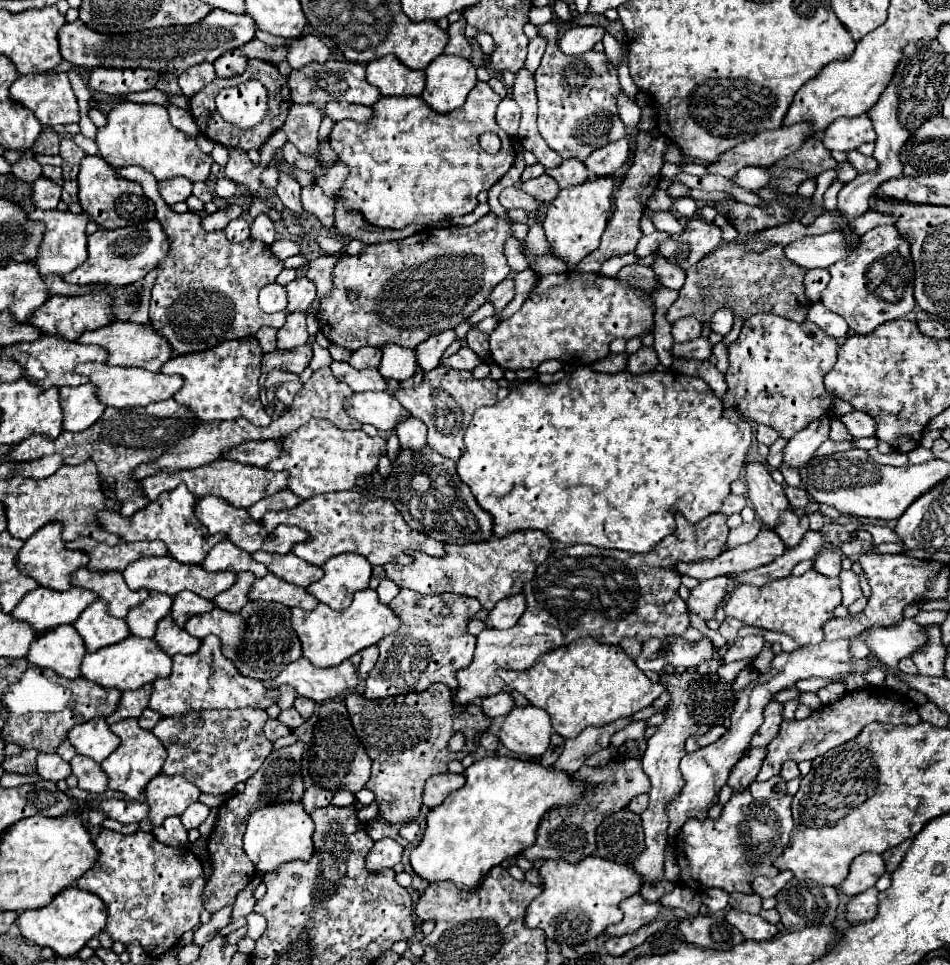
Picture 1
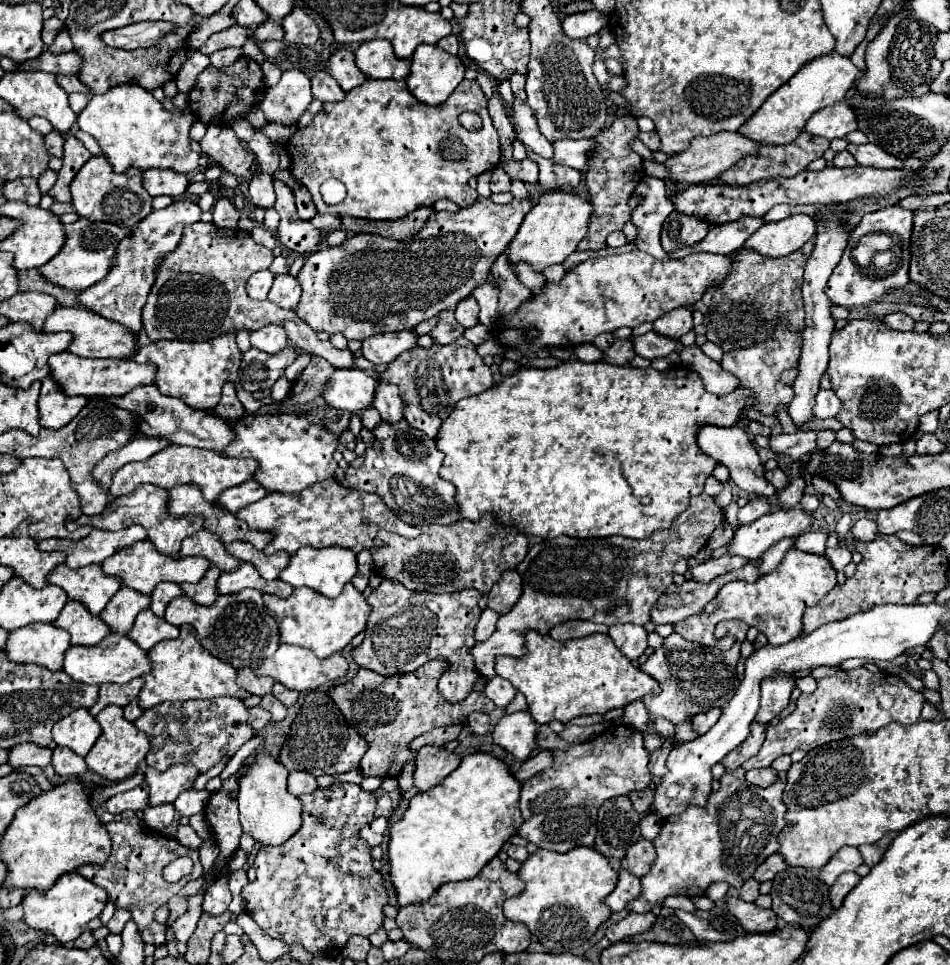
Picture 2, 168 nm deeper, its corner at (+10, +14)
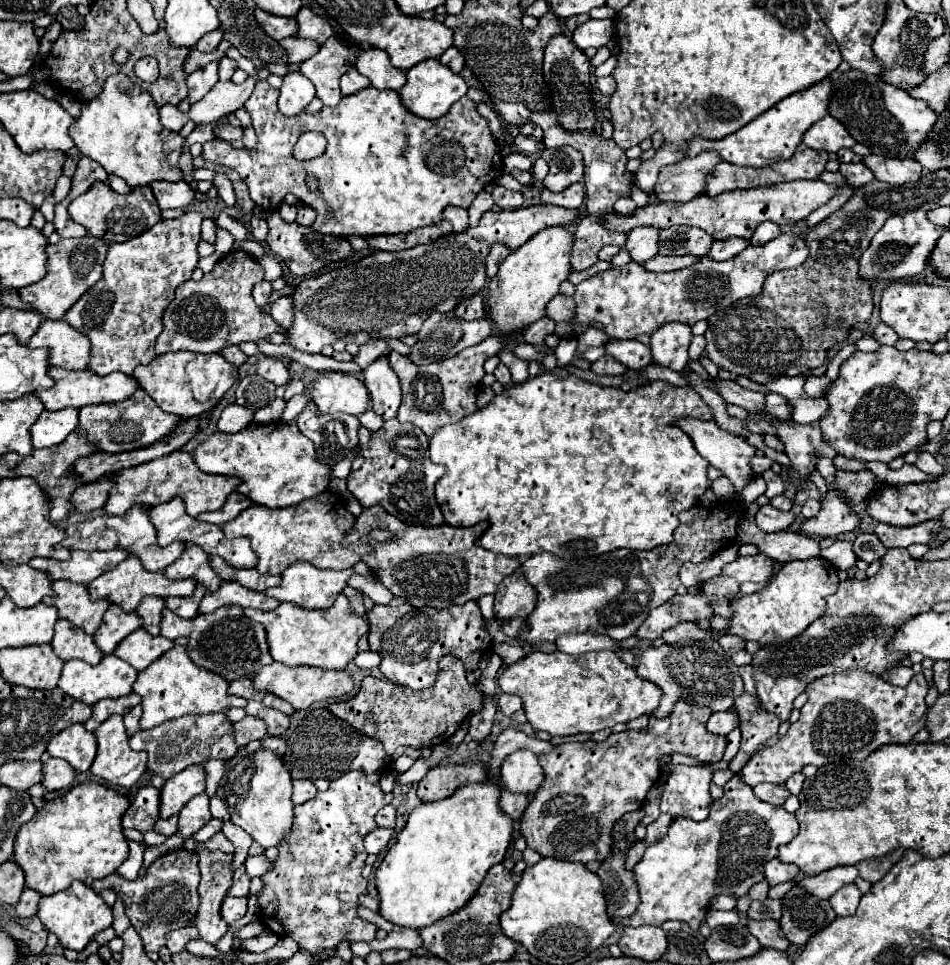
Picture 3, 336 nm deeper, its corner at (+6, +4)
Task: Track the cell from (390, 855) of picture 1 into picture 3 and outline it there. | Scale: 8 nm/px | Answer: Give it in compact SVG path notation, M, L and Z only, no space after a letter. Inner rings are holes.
M376 828L376 830L372 830L372 832L364 838L366 852L368 852L368 854L380 854L380 852L388 846L392 834L394 834L394 830L390 830L390 828Z

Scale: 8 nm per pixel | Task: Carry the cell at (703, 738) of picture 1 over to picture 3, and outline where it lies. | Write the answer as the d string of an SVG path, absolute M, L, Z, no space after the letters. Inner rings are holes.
M714 712L706 724L712 734L726 736L738 726L738 716L734 712Z

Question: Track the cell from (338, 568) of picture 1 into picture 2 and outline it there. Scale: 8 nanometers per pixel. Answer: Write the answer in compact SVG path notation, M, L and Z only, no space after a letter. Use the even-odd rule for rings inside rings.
M304 546L296 554L290 556L290 564L284 568L284 572L278 578L282 582L288 582L294 588L306 586L306 588L316 590L322 596L336 598L342 592L342 586L350 582L354 574L356 574L356 554L352 550L342 550L338 546L316 550L316 548Z

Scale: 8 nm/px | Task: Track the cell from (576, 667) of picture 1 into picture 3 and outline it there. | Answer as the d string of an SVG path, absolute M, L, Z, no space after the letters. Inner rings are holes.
M530 652L500 672L498 686L506 694L522 698L526 718L534 730L546 730L552 736L612 728L650 714L662 700L660 688L636 676L636 670L624 664L616 652L588 652L580 656Z

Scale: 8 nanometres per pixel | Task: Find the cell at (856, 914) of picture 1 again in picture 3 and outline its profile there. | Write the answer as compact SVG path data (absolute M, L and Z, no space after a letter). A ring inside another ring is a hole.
M846 884L844 888L840 888L832 898L830 898L830 904L834 908L834 912L838 916L852 916L858 908L858 902L860 902L860 890L856 884Z

